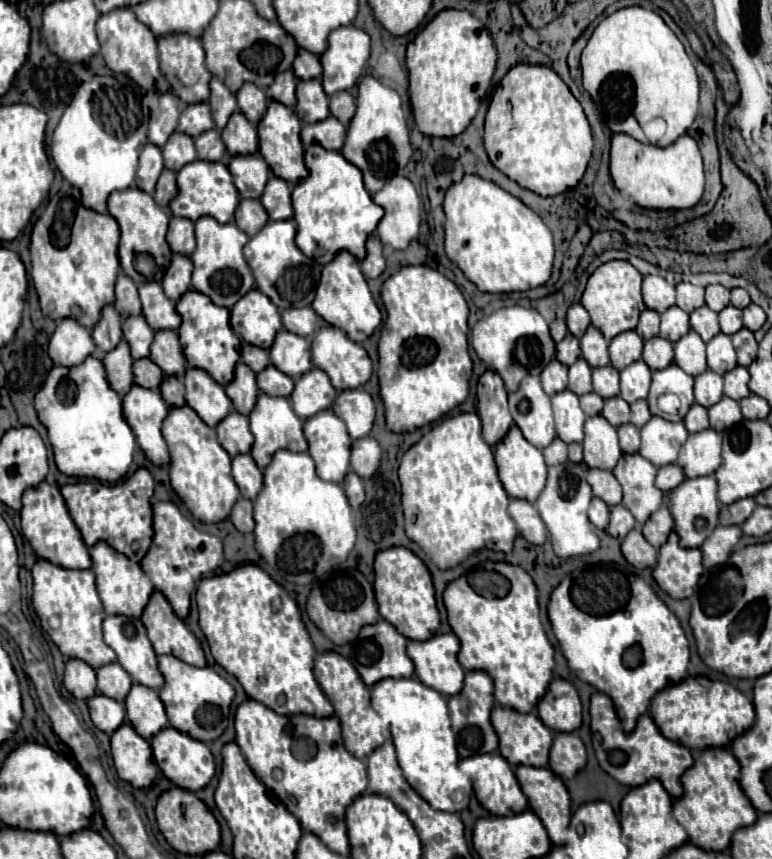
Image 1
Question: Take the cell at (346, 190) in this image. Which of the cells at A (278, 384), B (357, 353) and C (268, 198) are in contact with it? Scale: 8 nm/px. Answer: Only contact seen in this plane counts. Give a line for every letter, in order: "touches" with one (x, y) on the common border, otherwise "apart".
A: apart
B: apart
C: touches (292, 203)

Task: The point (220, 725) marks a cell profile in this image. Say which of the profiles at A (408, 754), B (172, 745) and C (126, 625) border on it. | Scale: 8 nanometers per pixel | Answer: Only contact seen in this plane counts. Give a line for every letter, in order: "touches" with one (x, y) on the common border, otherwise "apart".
A: apart
B: touches (188, 733)
C: touches (161, 673)

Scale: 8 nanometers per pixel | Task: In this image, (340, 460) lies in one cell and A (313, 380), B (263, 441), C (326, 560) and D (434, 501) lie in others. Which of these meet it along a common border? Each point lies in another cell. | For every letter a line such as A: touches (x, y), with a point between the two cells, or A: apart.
A: touches (316, 413)
B: touches (305, 436)
C: touches (318, 473)
D: apart

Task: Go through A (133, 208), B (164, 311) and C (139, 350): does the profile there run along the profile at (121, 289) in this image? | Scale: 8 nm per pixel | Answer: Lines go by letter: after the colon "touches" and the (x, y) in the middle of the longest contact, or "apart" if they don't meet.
A: touches (130, 278)
B: touches (140, 300)
C: touches (132, 315)

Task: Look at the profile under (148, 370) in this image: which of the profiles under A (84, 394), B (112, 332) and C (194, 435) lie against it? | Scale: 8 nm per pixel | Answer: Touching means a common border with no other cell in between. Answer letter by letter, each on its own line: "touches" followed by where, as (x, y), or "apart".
A: apart
B: apart
C: apart

